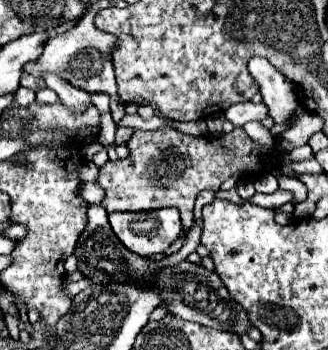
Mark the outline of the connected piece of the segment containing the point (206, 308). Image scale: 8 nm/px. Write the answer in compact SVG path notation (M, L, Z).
M90 205L88 225L84 233L78 237L74 255L78 259L78 271L92 283L104 283L104 285L130 283L130 285L148 287L160 295L162 305L168 309L170 315L176 315L180 319L194 321L206 327L232 331L232 333L246 333L250 329L248 315L228 295L228 289L224 287L216 271L210 271L190 261L180 261L172 267L160 267L156 259L148 259L148 257L128 251L112 233L112 227L108 223L108 213L102 205Z

